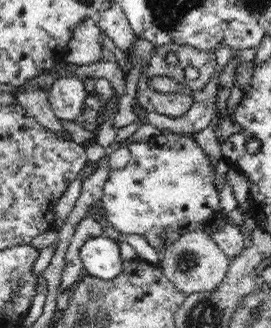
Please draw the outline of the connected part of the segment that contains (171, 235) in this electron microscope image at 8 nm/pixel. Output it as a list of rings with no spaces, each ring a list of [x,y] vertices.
[[[162,131],[162,133],[157,136],[157,140],[153,140],[153,142],[131,143],[131,136],[129,139],[130,144],[126,148],[131,152],[131,160],[128,160],[128,163],[124,166],[122,172],[113,169],[109,173],[103,186],[100,203],[104,210],[104,220],[106,220],[106,224],[110,224],[112,228],[118,230],[121,234],[129,234],[129,236],[131,236],[131,234],[139,234],[139,236],[143,236],[143,238],[149,243],[149,246],[152,246],[153,250],[161,255],[165,252],[165,248],[167,248],[169,244],[173,244],[181,234],[189,231],[203,231],[203,229],[207,227],[207,221],[205,220],[207,220],[207,218],[213,213],[218,212],[219,191],[217,191],[217,188],[215,187],[215,178],[217,178],[217,174],[215,173],[215,167],[211,167],[211,159],[209,159],[205,150],[203,150],[203,148],[197,143],[195,134],[177,134],[171,131]]]

